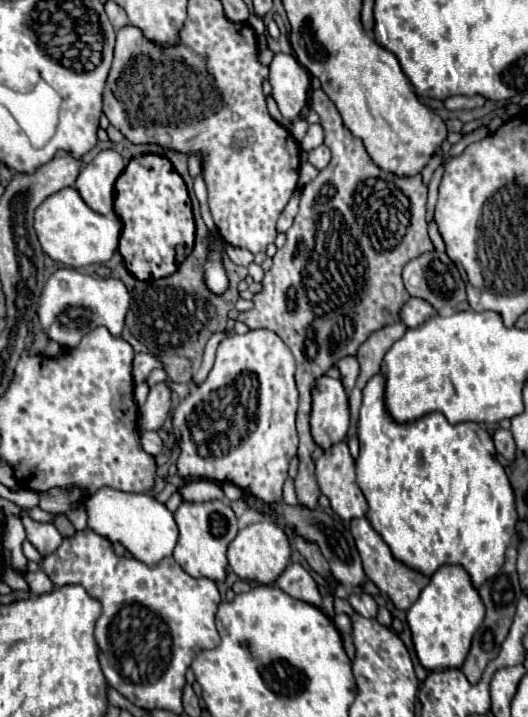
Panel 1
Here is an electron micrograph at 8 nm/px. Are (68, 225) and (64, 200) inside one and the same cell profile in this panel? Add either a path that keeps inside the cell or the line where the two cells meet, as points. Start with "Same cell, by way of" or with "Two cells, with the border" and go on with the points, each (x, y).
Same cell, by way of (64, 213)

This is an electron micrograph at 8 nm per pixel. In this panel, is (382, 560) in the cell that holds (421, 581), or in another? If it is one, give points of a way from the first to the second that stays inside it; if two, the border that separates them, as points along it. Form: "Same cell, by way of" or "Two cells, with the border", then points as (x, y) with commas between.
Same cell, by way of (389, 562)

